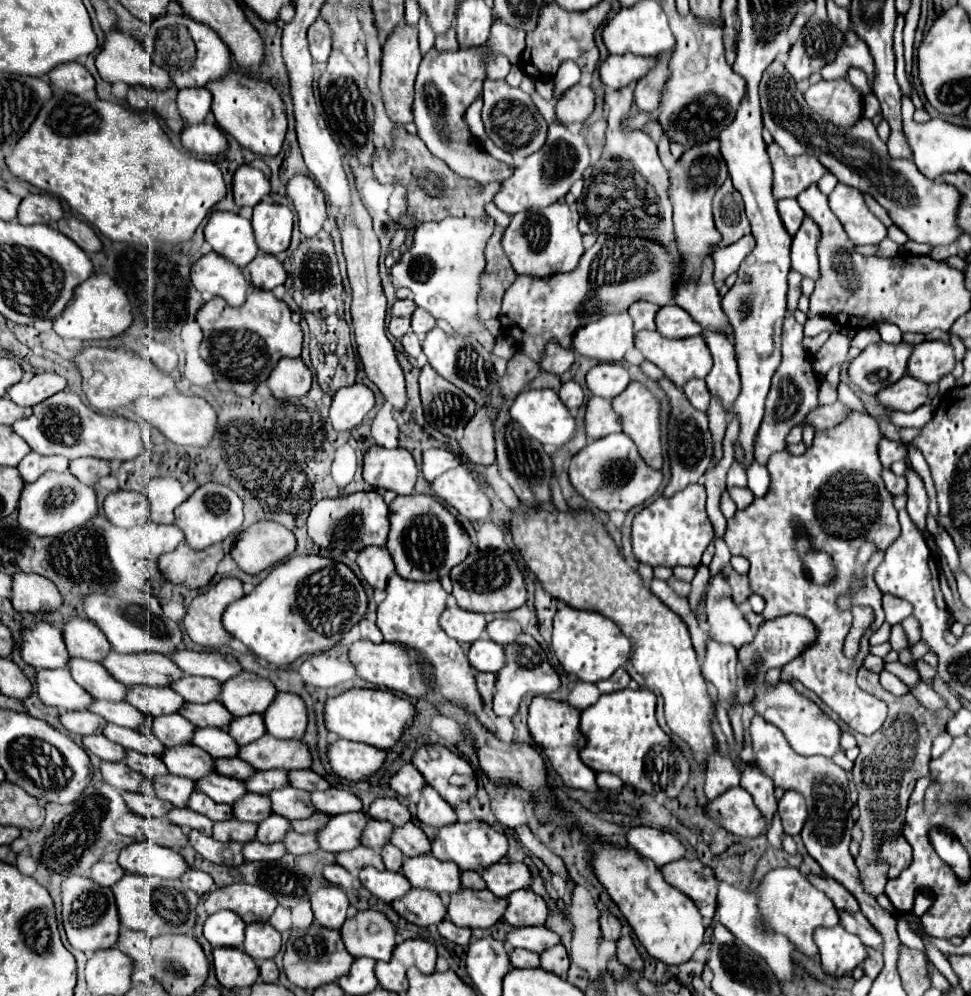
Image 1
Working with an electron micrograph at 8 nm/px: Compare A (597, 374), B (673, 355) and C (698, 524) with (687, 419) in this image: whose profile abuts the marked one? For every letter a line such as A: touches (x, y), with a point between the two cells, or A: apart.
A: apart
B: touches (673, 382)
C: touches (680, 490)

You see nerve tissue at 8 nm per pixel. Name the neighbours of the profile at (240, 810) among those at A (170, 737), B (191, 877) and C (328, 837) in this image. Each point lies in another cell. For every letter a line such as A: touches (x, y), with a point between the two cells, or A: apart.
A: apart
B: apart
C: apart

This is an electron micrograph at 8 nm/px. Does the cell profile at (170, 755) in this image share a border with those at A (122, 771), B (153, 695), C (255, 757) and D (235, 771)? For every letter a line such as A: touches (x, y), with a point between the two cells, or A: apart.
A: apart
B: apart
C: apart
D: touches (215, 765)

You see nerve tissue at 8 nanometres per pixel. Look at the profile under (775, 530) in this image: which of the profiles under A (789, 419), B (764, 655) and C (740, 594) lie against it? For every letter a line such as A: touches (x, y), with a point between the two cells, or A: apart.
A: touches (772, 454)
B: touches (809, 643)
C: touches (749, 582)

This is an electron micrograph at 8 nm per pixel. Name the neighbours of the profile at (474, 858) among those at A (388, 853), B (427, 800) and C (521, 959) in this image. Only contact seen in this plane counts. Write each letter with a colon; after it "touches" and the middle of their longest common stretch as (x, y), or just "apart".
A: apart
B: touches (448, 824)
C: apart

